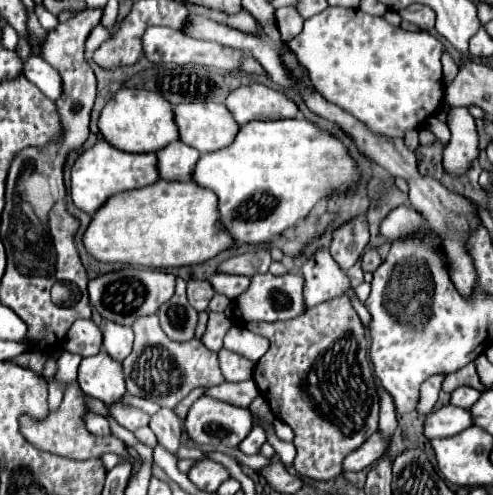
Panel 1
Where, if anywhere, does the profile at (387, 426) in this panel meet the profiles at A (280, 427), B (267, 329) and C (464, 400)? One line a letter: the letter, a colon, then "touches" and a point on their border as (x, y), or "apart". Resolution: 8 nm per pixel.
A: apart
B: touches (379, 407)
C: apart

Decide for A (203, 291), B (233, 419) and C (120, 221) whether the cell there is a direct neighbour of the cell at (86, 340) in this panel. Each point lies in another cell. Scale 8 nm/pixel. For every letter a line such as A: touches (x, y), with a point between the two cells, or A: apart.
A: apart
B: apart
C: apart

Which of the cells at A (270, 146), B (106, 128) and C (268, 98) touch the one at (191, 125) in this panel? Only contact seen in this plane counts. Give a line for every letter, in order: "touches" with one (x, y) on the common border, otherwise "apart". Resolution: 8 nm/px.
A: touches (225, 146)
B: touches (175, 122)
C: touches (232, 114)

